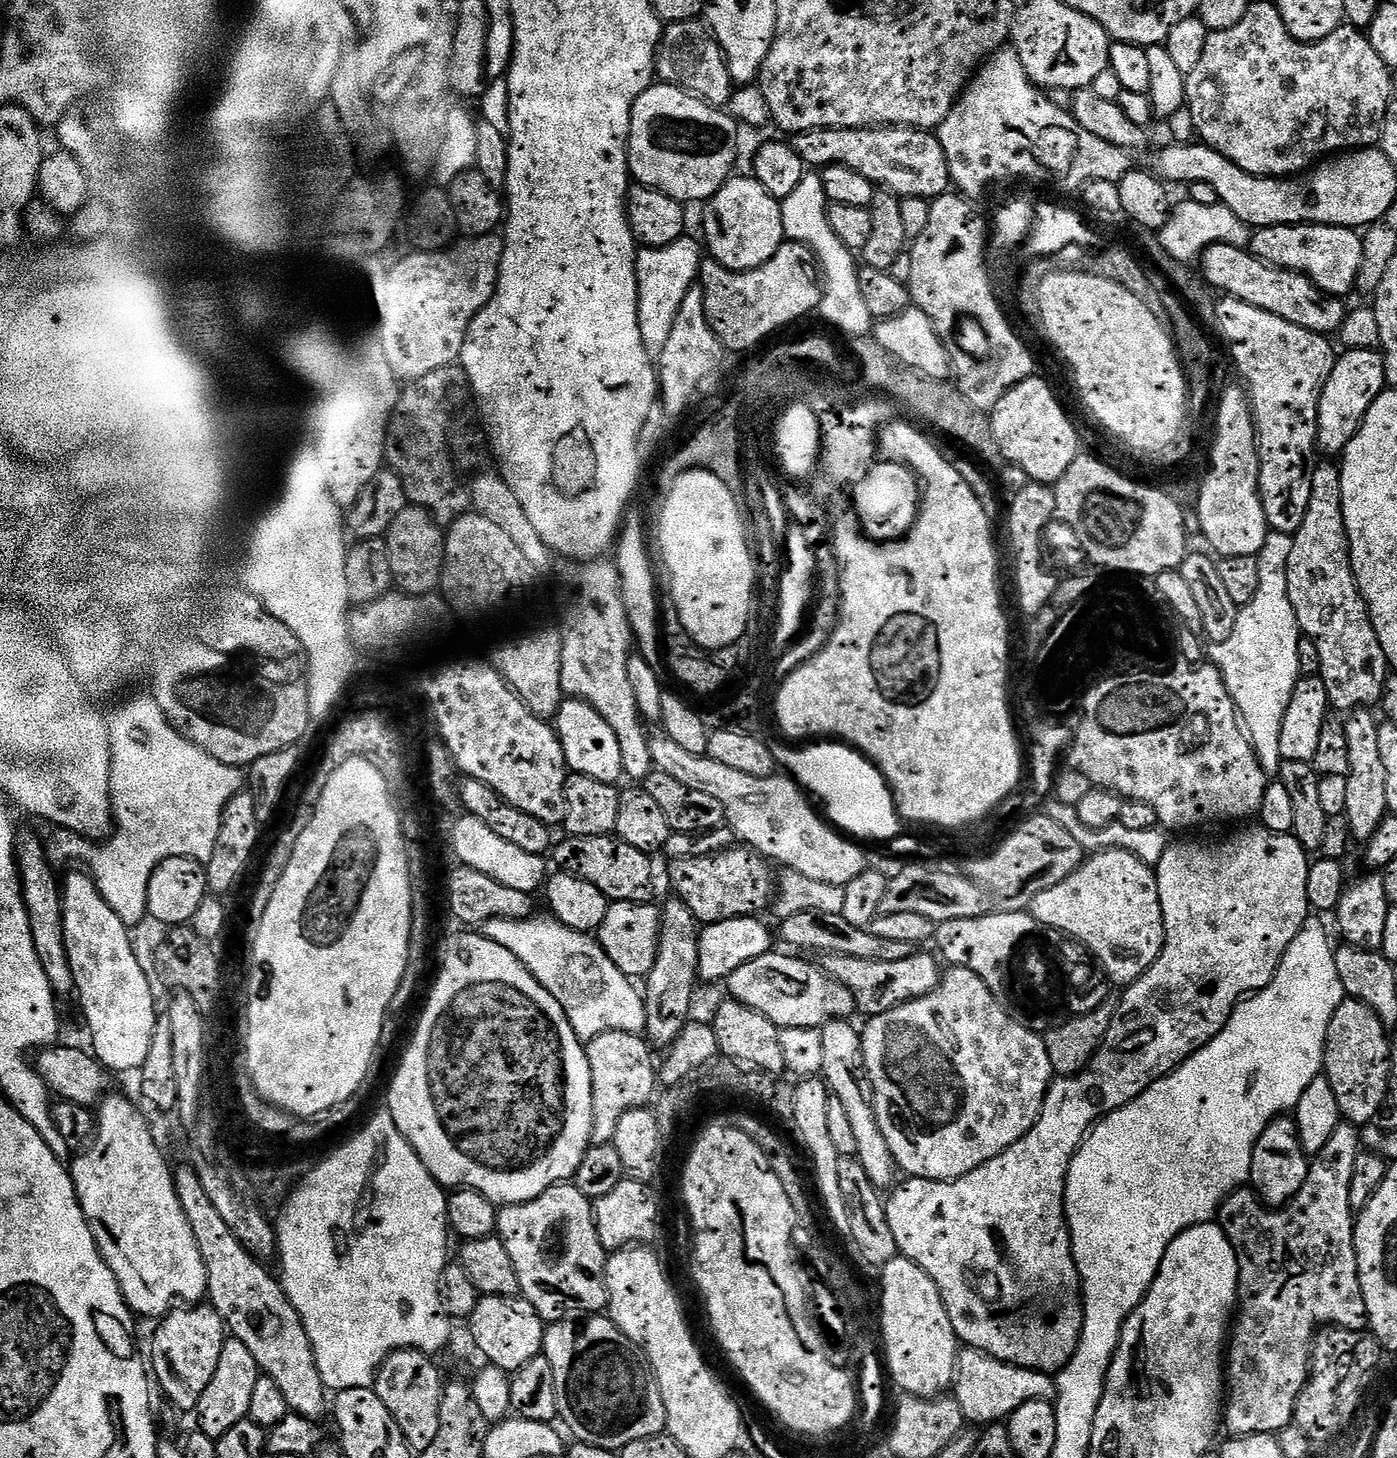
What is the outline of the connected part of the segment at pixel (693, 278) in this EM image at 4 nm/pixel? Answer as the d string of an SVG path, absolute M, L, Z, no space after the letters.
M685 234L679 240L670 242L670 246L661 248L641 247L636 254L636 277L638 278L638 330L642 330L642 342L649 356L659 357L662 346L670 338L674 318L682 307L682 298L697 283L700 275L702 244L699 239L691 240Z

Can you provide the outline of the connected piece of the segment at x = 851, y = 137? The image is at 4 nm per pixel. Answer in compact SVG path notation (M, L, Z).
M889 124L874 128L823 128L821 132L801 132L795 137L796 153L804 159L805 165L811 166L814 161L821 160L825 166L841 164L850 170L858 170L862 178L881 189L892 192L901 198L913 196L929 202L937 196L949 191L948 163L942 150L939 135L923 128L904 128L901 124Z

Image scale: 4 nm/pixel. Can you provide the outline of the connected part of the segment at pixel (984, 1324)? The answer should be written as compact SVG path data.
M1255 826L1245 832L1236 832L1232 840L1220 840L1217 844L1199 844L1192 840L1189 844L1169 843L1164 849L1162 858L1154 865L1156 881L1158 882L1158 898L1162 902L1164 915L1164 945L1158 958L1146 972L1143 972L1134 983L1123 989L1124 997L1116 1004L1116 1013L1110 1022L1110 1030L1102 1042L1102 1046L1094 1054L1092 1063L1076 1076L1061 1076L1053 1079L1048 1087L1044 1105L1040 1111L1038 1122L1023 1136L1014 1142L1002 1154L990 1158L982 1166L978 1166L970 1174L957 1180L917 1180L905 1179L905 1184L897 1183L887 1197L884 1209L886 1222L890 1222L890 1230L894 1233L896 1251L901 1257L914 1262L938 1286L942 1302L948 1311L950 1322L956 1331L957 1341L961 1345L976 1348L987 1356L998 1358L1004 1364L1017 1364L1023 1368L1033 1368L1039 1372L1049 1374L1065 1368L1070 1358L1076 1353L1080 1341L1080 1331L1084 1325L1084 1305L1082 1303L1082 1285L1080 1275L1074 1262L1072 1253L1072 1236L1068 1233L1068 1219L1064 1213L1064 1191L1068 1181L1068 1168L1076 1156L1080 1144L1092 1130L1097 1120L1109 1116L1114 1110L1126 1106L1134 1098L1138 1098L1154 1082L1163 1076L1170 1075L1178 1065L1183 1064L1197 1048L1205 1048L1221 1030L1228 1025L1232 1011L1245 998L1261 992L1276 976L1278 966L1294 938L1304 928L1310 915L1308 899L1306 898L1306 874L1310 863L1309 853L1305 852L1301 844L1291 834L1272 832L1269 828Z

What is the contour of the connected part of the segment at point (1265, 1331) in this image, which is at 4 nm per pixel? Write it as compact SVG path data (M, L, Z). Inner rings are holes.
M1342 1122L1338 1130L1334 1130L1330 1142L1322 1148L1320 1153L1309 1163L1306 1182L1302 1182L1302 1190L1289 1204L1282 1208L1271 1209L1260 1201L1259 1196L1251 1187L1237 1188L1229 1194L1224 1203L1220 1205L1218 1223L1220 1229L1226 1234L1230 1246L1234 1246L1234 1254L1238 1258L1238 1270L1240 1271L1240 1295L1238 1297L1238 1315L1234 1320L1234 1327L1230 1332L1230 1343L1226 1348L1226 1407L1222 1412L1222 1424L1229 1428L1233 1437L1257 1436L1263 1432L1278 1434L1287 1424L1293 1423L1292 1415L1296 1409L1298 1398L1302 1394L1304 1385L1308 1383L1308 1373L1312 1362L1312 1346L1321 1326L1335 1326L1337 1328L1355 1328L1364 1330L1369 1327L1368 1311L1360 1285L1360 1271L1358 1270L1358 1258L1356 1257L1356 1222L1354 1209L1350 1206L1350 1181L1354 1175L1354 1158L1362 1148L1362 1132L1355 1124Z

